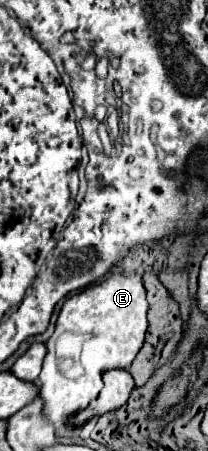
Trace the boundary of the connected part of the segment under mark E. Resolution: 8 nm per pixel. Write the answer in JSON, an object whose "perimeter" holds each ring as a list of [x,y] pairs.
{"perimeter":[[[112,274],[98,286],[90,286],[90,288],[70,296],[64,302],[64,306],[58,314],[56,332],[46,342],[48,354],[44,358],[44,368],[38,378],[38,384],[42,384],[40,398],[44,404],[42,416],[46,418],[46,422],[66,424],[74,414],[88,408],[90,400],[98,396],[98,392],[102,390],[102,374],[106,370],[128,368],[132,364],[134,356],[138,354],[138,350],[144,342],[144,334],[148,328],[146,310],[148,310],[146,290],[144,290],[140,276],[126,276],[126,274]]]}

